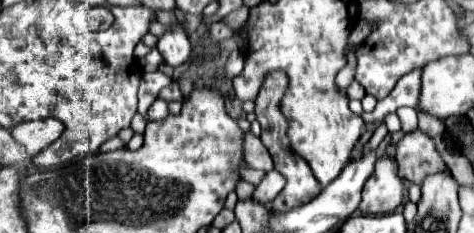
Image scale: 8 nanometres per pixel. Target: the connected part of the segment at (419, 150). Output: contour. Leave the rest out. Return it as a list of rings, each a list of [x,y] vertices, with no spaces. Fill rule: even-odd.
[[[421,129],[405,133],[405,137],[399,139],[393,157],[397,163],[397,175],[417,185],[421,185],[423,177],[427,177],[429,173],[437,173],[437,169],[441,169],[443,165],[433,139],[427,137]]]

